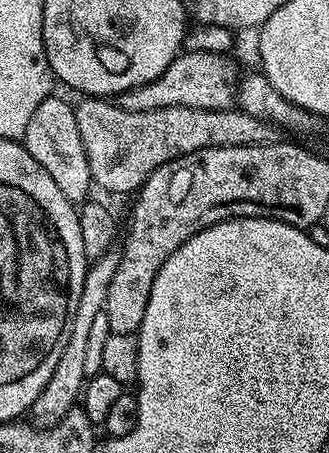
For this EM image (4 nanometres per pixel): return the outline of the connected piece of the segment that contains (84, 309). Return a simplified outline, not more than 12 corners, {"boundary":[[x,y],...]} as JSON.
{"boundary":[[119,254],[88,265],[65,351],[31,409],[38,423],[58,422],[87,379],[90,326],[103,313]]}

